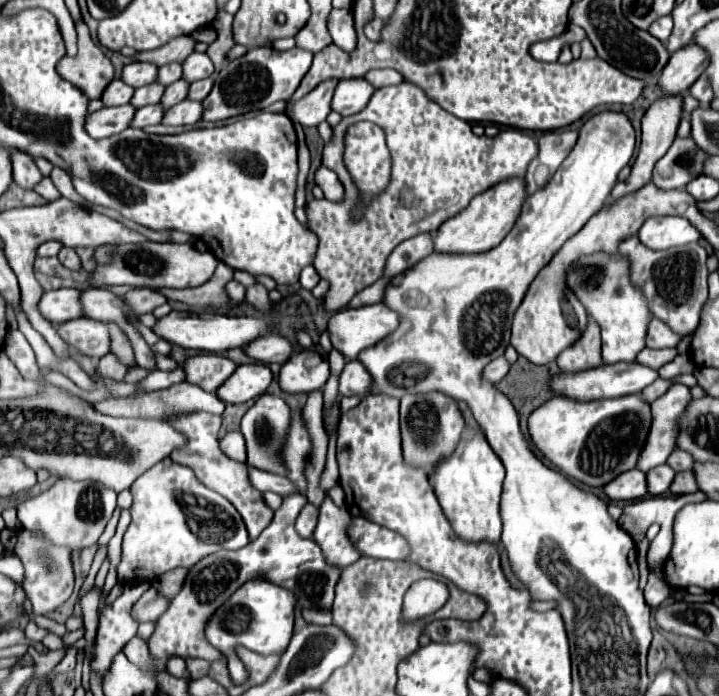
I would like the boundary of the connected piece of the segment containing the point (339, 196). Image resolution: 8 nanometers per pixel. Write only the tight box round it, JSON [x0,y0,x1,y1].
[315,166,343,202]

